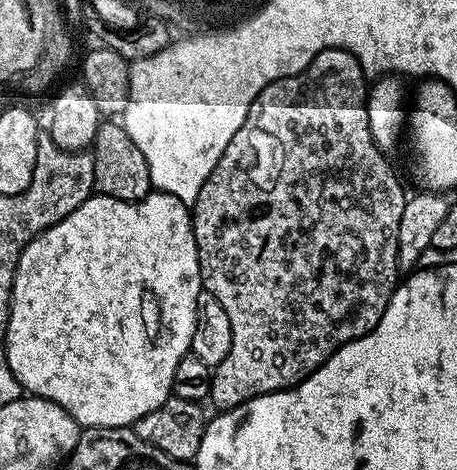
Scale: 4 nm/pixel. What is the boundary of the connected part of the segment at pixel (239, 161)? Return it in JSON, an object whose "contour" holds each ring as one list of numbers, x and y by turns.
{"contour":[[323,50,322,52,318,52,316,59,312,61,305,70,297,74,291,74,285,78,274,80,269,86,262,88,262,92,258,92,254,104,250,104,250,112,246,112,244,126,238,128,238,132,234,132,234,140,230,140,230,144,226,144,226,152,222,152,222,156,218,160,214,172,210,172,210,176,202,184,202,192,198,192,195,202,191,203,190,206,192,231,194,232,194,240,196,241,198,264,200,265,200,281,203,289,208,290,210,296,214,296,214,300,218,300,218,304,222,304,222,309,225,310,226,316,230,316,232,347,230,348,230,352,226,352,226,360,222,360,222,364,218,364,214,367,212,372,210,402,213,402,213,404,217,406,215,408,217,411,223,412,230,408,234,408,238,404,242,404,254,396,262,396,263,394,274,392,275,390,288,390,291,386,297,386,302,380,306,380,310,377,319,366,322,366,324,361,326,361,337,348,344,346,348,342,354,341,355,338,366,336,370,330,380,323,388,307,388,301,392,298,392,292,398,285,398,269,396,264,398,260,398,224,401,223,402,210,406,199,404,186,400,183,400,178,396,175,395,168,388,163,388,158,389,155,377,146,374,136,370,132,366,75,362,67,360,67,359,60,350,52,346,52,345,50]]}

